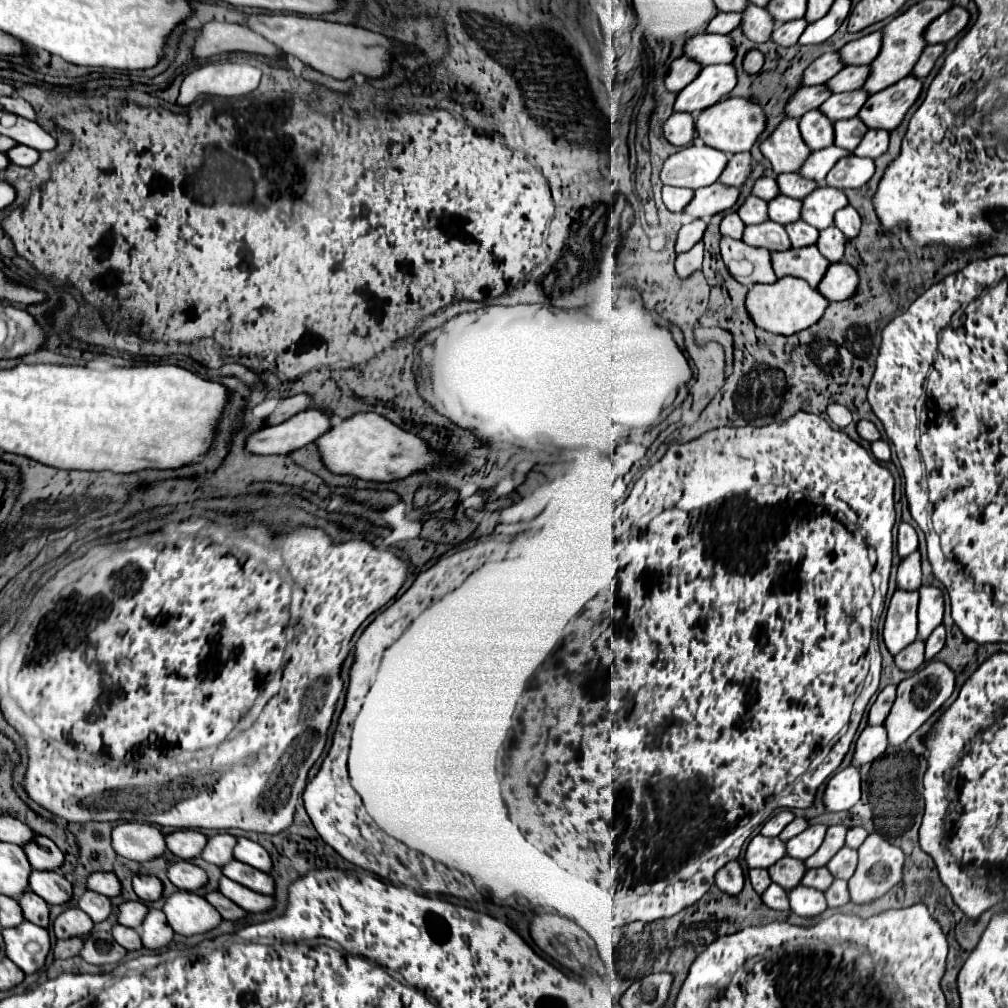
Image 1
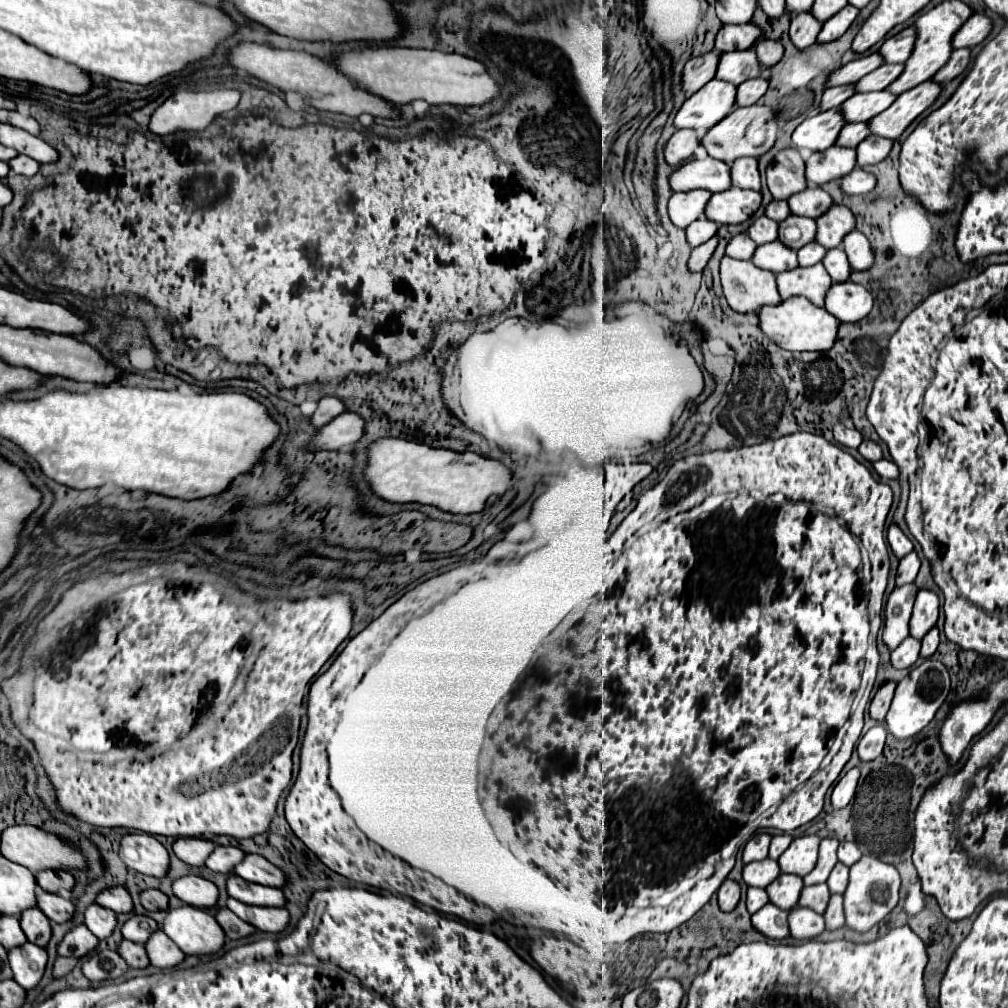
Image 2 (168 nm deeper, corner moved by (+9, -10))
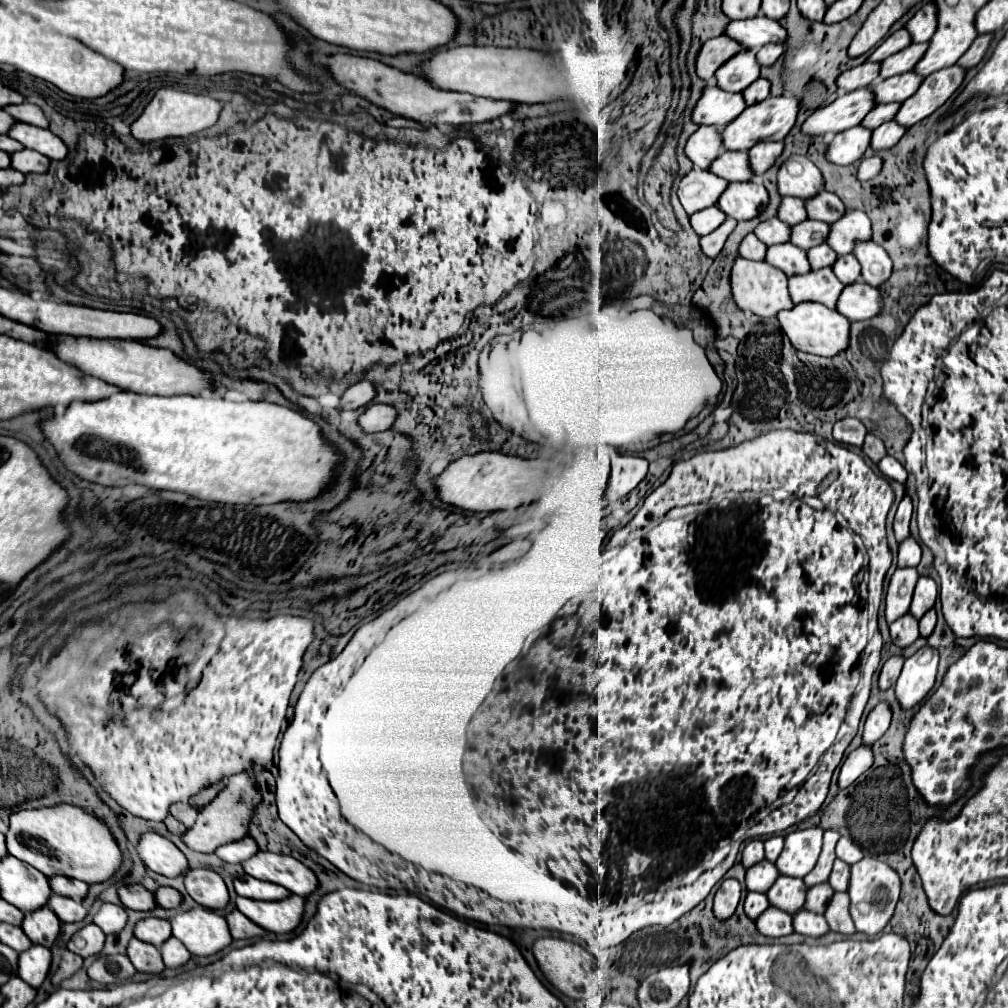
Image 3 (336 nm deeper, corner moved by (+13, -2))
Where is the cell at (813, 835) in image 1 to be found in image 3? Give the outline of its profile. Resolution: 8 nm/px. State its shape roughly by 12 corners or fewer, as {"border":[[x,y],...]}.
{"border":[[822,828],[794,830],[776,860],[780,874],[804,878],[822,848]]}

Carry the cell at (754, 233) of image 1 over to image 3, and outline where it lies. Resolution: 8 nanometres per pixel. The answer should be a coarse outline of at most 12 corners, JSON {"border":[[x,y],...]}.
{"border":[[790,242],[768,246],[764,260],[786,276],[806,274],[806,252]]}

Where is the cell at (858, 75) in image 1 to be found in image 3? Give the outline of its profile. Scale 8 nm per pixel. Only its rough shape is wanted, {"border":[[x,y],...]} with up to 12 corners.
{"border":[[908,46],[880,64],[880,76],[910,72],[926,46]]}

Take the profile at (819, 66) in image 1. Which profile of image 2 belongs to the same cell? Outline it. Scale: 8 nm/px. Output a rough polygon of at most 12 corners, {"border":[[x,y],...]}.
{"border":[[882,54],[862,56],[838,68],[832,84],[858,82],[884,64]]}

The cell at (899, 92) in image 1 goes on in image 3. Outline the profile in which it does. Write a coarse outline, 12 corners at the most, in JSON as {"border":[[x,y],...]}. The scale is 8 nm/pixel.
{"border":[[942,68],[922,80],[894,120],[924,120],[958,90],[964,68]]}

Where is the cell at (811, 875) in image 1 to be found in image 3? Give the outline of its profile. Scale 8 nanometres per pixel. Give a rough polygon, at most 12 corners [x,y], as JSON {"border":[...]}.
{"border":[[828,882],[806,890],[804,908],[824,914],[834,890]]}

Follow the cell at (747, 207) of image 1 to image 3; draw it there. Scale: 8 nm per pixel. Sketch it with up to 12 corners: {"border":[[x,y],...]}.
{"border":[[778,218],[764,220],[754,234],[766,244],[788,242],[790,226]]}

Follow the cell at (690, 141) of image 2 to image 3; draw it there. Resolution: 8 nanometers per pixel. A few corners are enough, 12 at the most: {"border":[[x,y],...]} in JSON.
{"border":[[698,126],[684,144],[684,154],[708,168],[724,148],[718,130]]}

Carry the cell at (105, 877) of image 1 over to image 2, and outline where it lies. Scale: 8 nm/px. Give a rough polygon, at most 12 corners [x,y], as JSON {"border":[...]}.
{"border":[[124,886],[100,892],[104,908],[130,914],[132,896]]}

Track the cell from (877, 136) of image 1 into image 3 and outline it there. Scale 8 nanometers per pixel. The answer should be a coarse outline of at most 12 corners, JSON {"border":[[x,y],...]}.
{"border":[[884,122],[872,130],[870,148],[892,148],[902,136],[904,126]]}

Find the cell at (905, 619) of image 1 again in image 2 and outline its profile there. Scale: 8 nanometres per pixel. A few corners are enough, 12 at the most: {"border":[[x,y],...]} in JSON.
{"border":[[916,584],[894,588],[882,638],[894,650],[908,636]]}

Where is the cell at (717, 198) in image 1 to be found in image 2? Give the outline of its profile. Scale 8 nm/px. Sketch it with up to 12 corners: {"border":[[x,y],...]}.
{"border":[[730,188],[712,194],[706,218],[742,224],[760,208],[760,192]]}

